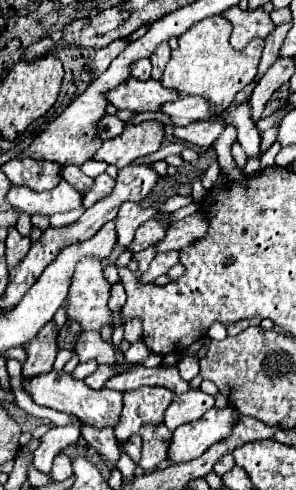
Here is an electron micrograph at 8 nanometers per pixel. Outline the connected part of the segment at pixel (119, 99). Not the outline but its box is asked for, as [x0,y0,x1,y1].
[109,78,179,112]

